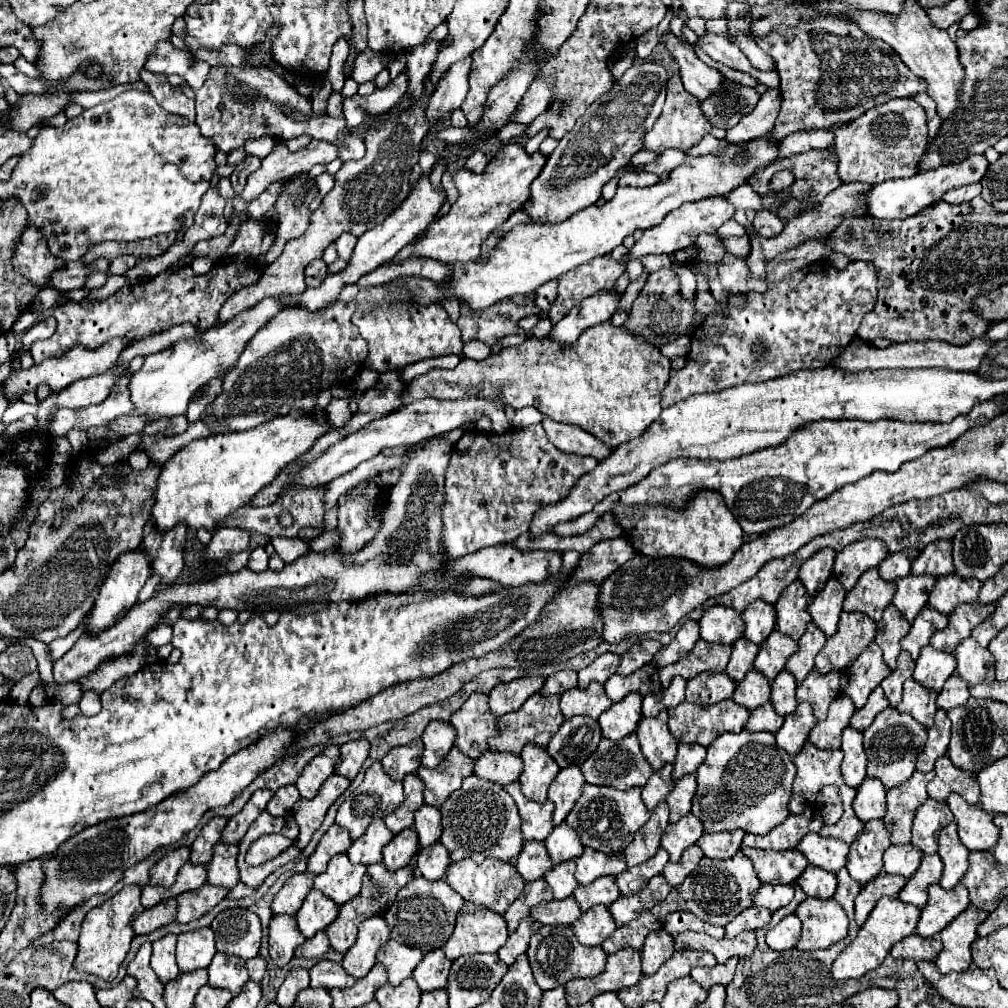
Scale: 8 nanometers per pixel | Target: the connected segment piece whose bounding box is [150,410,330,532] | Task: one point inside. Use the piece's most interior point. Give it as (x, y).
(208, 480)

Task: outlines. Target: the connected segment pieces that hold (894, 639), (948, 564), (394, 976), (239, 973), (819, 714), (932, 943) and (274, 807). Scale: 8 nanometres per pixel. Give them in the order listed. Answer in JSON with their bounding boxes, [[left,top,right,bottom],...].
[[876,604,910,670],[912,540,954,576],[378,940,422,986],[208,952,248,996],[796,670,840,720],[892,934,942,960],[266,786,300,816]]

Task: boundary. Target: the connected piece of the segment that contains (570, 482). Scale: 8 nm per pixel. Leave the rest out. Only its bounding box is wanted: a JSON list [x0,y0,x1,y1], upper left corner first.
[442,424,598,558]

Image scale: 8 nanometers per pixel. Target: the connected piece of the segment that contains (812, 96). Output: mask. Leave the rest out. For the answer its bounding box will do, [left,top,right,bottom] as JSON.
[756,16,926,142]

